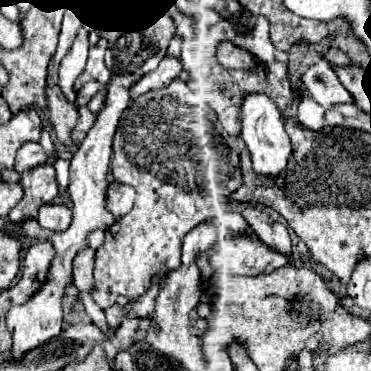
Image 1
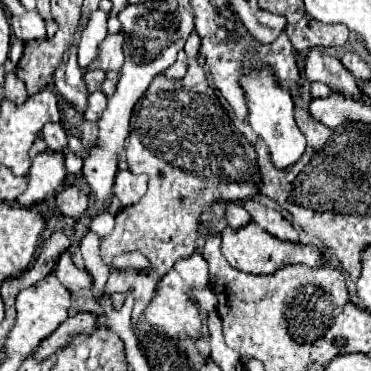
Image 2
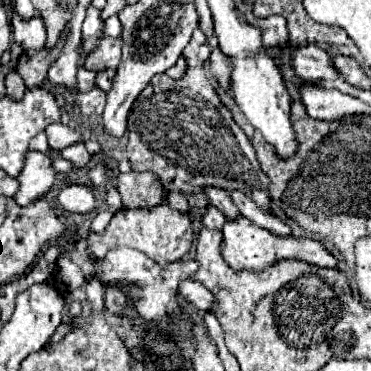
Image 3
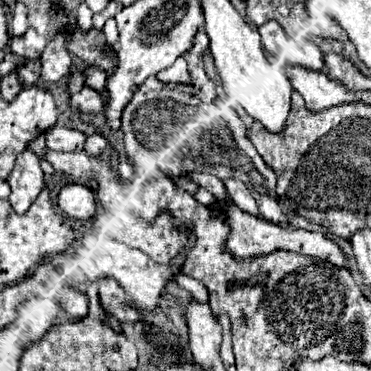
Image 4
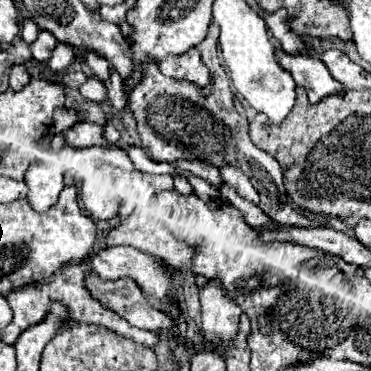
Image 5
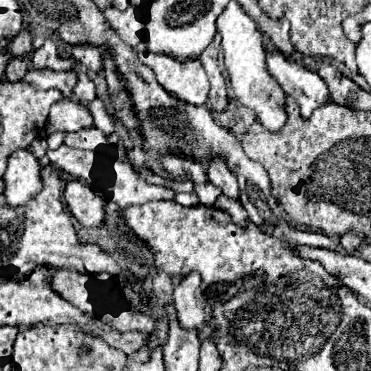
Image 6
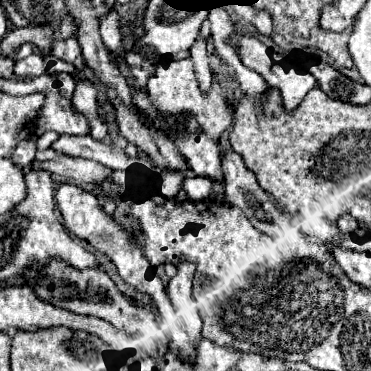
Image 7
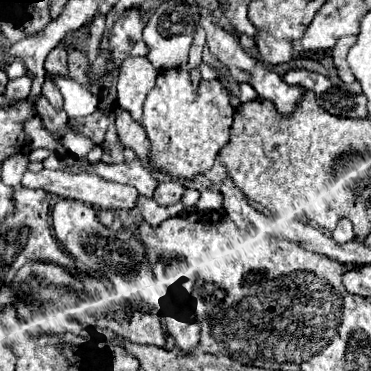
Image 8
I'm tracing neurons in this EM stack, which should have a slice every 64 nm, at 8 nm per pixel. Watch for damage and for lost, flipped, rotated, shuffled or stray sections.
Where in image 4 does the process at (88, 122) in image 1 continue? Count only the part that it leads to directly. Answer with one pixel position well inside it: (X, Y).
(88, 101)

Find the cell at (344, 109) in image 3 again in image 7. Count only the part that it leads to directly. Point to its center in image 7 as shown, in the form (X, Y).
(295, 83)

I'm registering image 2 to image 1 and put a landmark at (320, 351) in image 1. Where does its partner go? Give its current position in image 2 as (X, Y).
(329, 353)

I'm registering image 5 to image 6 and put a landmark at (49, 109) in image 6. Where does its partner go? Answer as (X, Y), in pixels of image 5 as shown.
(51, 108)

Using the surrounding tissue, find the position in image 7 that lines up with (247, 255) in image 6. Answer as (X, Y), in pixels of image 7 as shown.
(244, 253)

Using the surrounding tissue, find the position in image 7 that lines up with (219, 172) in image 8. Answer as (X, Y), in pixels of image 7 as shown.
(223, 158)

